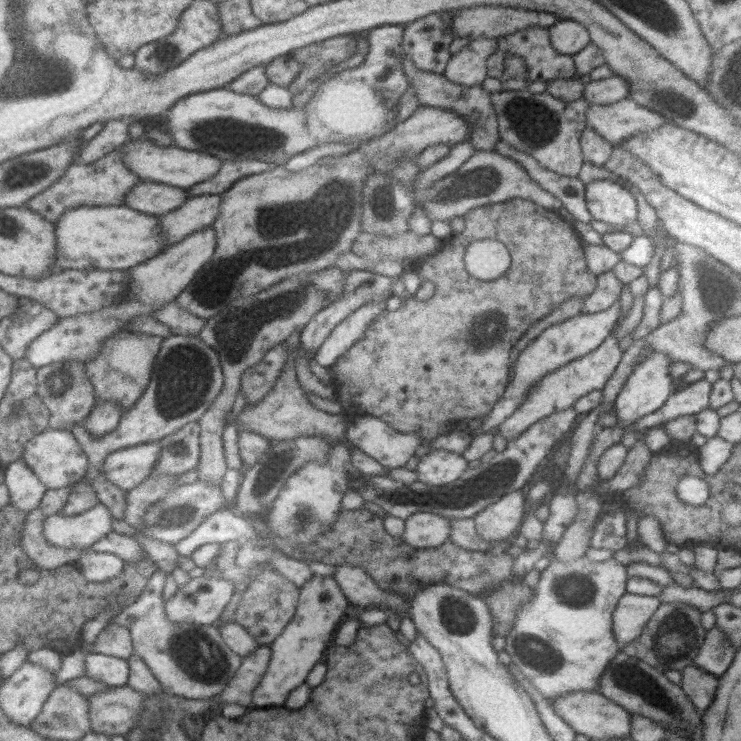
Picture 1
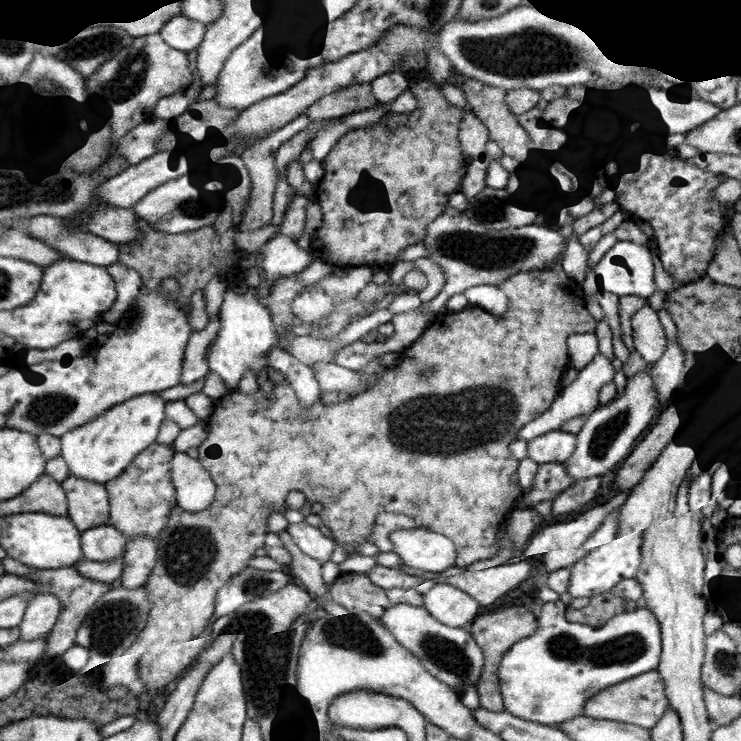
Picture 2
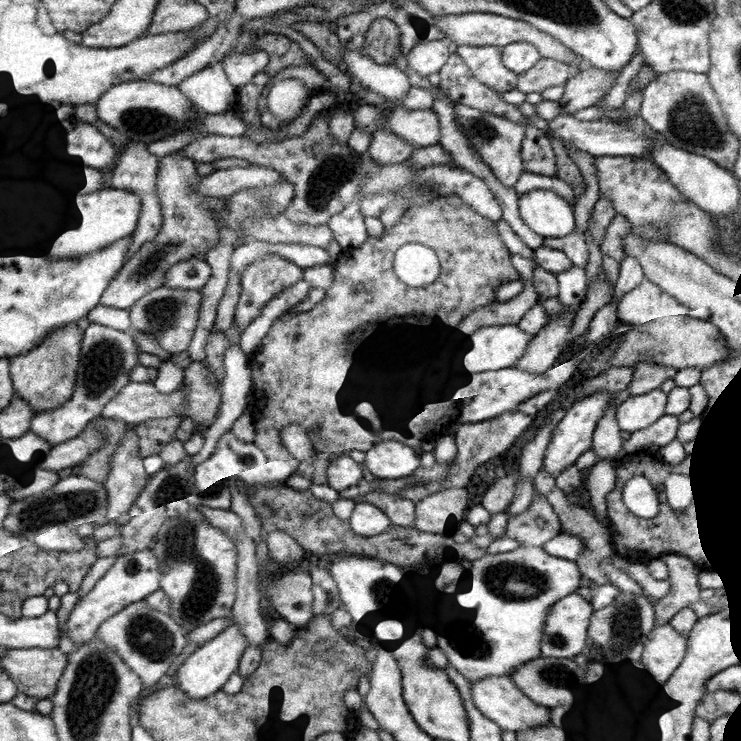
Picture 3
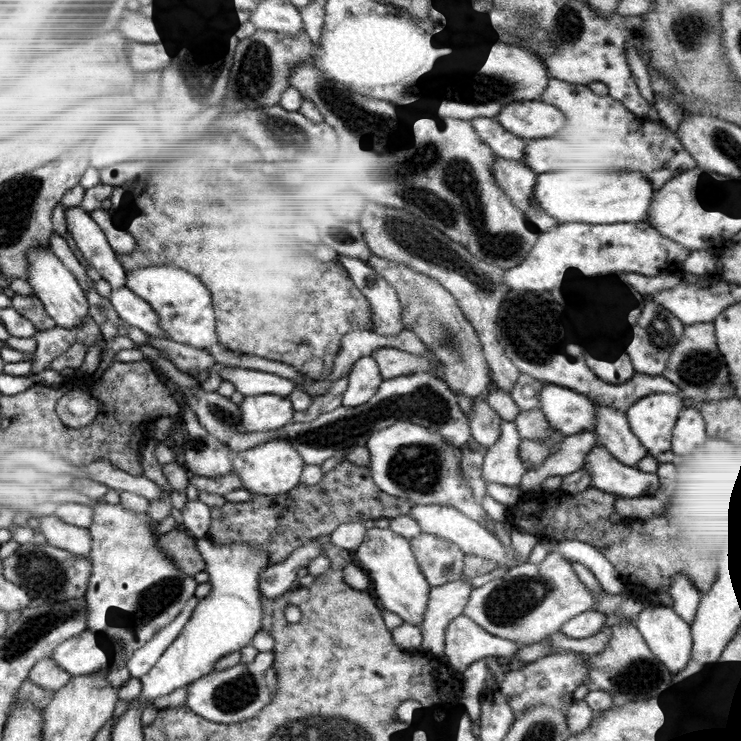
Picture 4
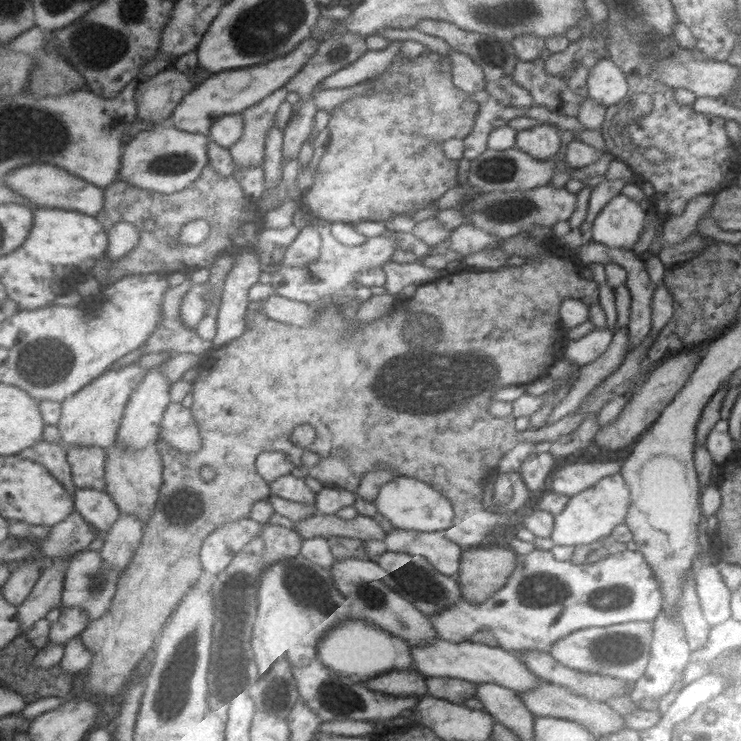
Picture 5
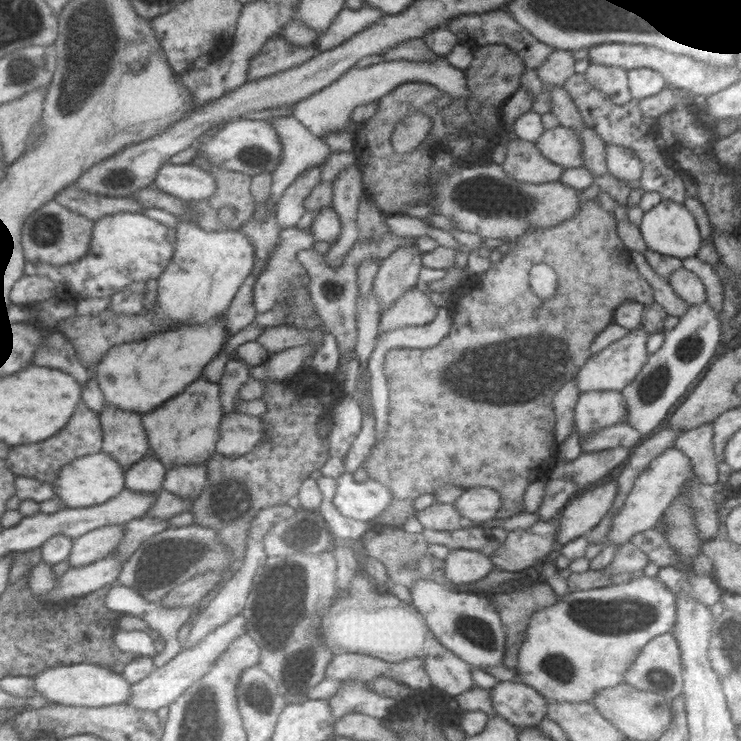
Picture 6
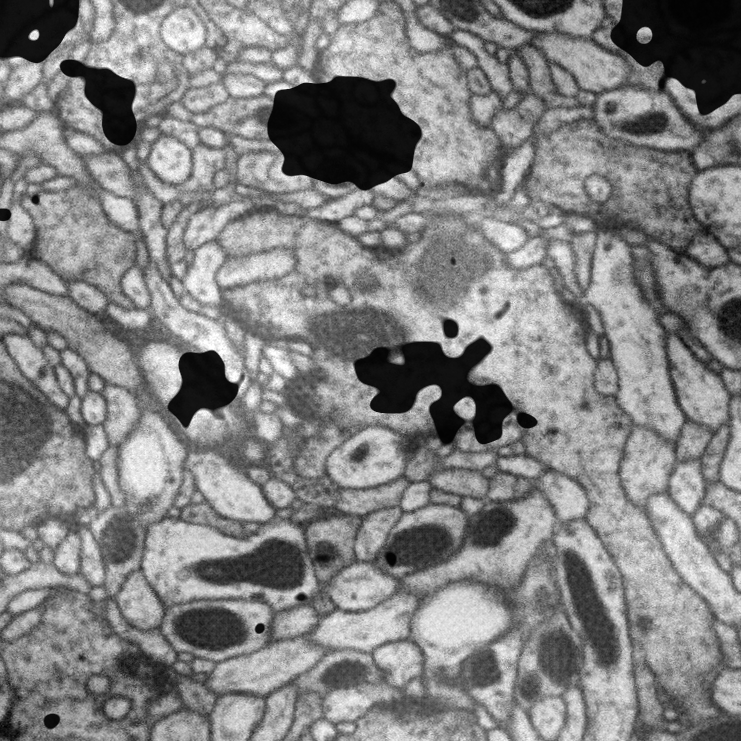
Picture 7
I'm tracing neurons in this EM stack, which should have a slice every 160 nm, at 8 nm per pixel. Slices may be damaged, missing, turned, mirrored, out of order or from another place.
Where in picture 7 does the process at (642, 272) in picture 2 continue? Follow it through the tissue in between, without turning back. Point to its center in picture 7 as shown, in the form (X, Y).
(171, 161)

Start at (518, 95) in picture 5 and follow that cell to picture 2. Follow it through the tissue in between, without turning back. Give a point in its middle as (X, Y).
(487, 103)

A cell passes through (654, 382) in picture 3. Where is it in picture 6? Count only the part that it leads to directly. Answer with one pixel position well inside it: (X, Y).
(726, 426)

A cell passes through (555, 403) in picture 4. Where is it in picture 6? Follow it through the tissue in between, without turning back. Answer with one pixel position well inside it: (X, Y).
(32, 534)

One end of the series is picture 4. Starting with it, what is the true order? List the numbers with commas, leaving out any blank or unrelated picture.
4, 1, 3, 6, 2, 5, 7

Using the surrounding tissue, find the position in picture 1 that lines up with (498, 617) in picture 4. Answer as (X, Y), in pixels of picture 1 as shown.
(208, 667)

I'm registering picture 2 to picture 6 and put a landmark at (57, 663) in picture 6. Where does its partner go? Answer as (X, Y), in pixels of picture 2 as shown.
(50, 711)

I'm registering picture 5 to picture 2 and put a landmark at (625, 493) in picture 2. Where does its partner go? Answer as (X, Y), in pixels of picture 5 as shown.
(647, 431)

